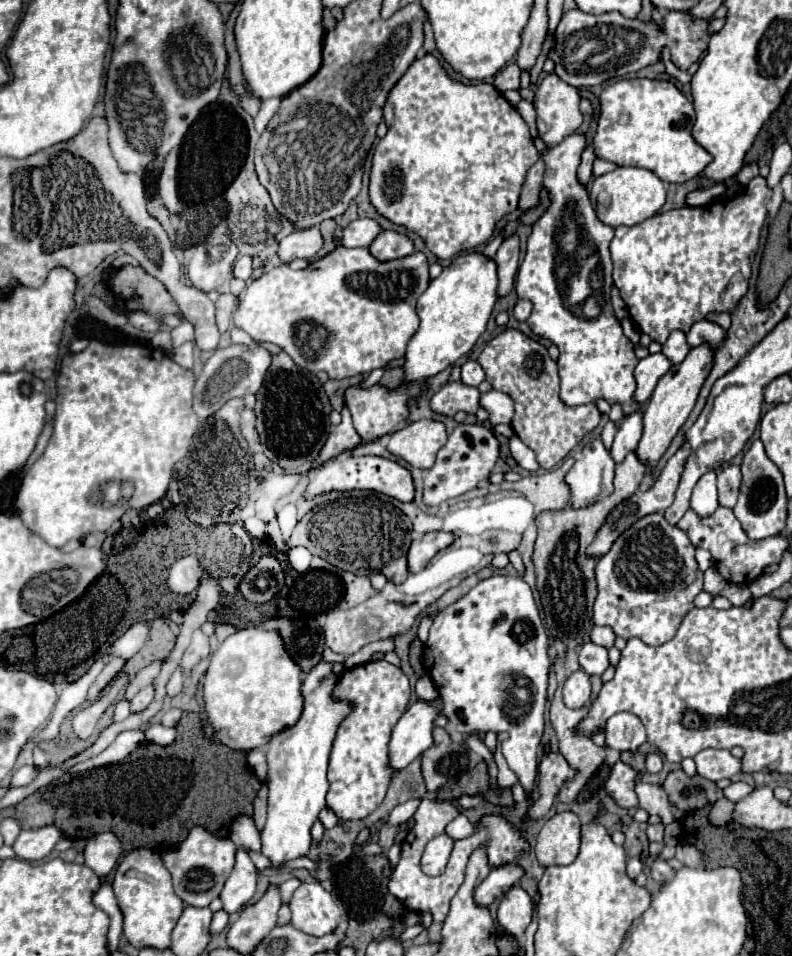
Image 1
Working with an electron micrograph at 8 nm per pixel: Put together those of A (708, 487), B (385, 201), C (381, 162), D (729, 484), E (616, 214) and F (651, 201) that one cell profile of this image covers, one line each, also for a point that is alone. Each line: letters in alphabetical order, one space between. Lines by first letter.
A
B C
D
E F

